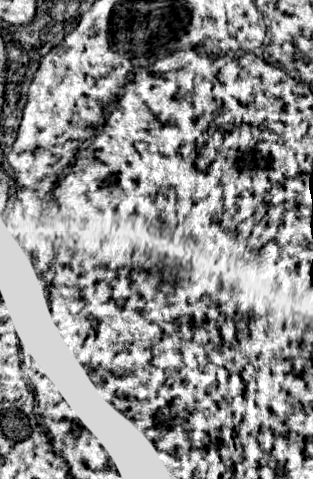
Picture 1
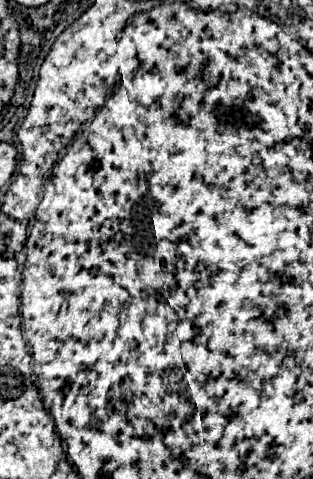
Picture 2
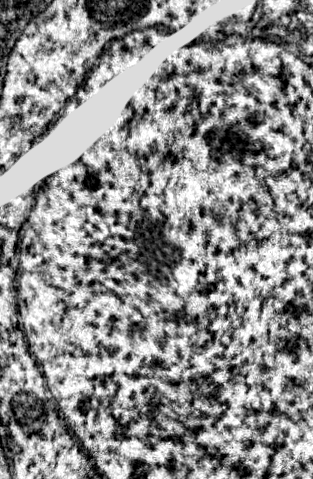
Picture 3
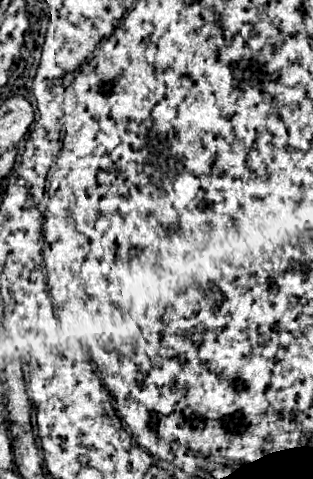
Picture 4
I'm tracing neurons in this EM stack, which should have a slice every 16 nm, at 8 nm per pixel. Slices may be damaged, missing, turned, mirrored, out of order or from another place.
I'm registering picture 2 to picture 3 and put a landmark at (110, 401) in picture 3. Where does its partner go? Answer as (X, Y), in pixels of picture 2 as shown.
(89, 391)

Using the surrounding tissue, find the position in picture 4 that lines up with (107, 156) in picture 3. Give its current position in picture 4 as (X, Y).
(124, 64)

